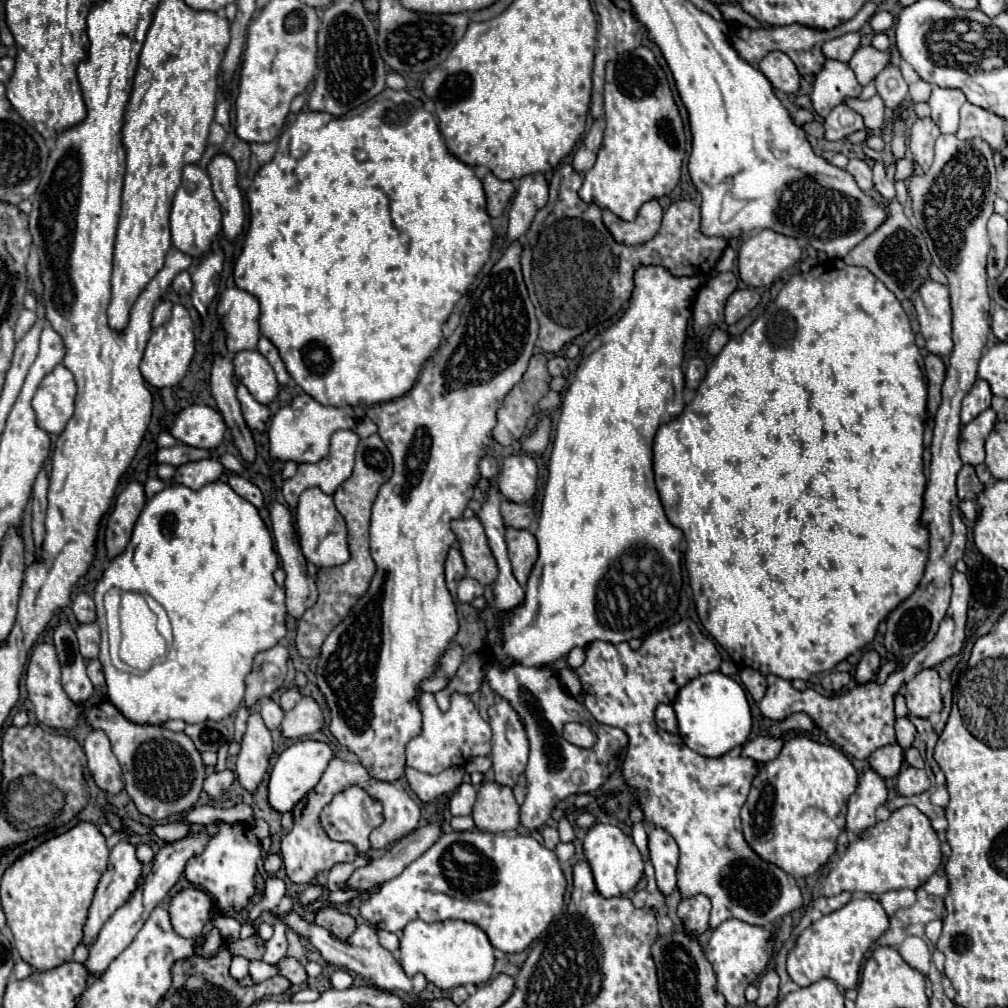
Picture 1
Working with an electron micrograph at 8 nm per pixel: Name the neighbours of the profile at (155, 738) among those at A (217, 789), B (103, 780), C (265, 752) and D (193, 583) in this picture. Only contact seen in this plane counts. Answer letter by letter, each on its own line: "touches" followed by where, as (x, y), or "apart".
A: touches (203, 783)
B: touches (114, 755)
C: apart
D: touches (128, 718)

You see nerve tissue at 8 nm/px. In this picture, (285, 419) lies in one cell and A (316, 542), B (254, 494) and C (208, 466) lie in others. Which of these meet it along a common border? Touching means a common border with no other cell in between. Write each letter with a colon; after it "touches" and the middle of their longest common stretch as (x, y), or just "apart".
A: apart
B: apart
C: apart

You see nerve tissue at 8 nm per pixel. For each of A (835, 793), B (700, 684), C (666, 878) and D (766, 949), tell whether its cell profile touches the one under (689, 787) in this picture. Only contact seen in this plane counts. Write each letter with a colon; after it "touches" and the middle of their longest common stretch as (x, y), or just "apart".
A: touches (748, 842)
B: touches (698, 752)
C: touches (678, 850)
D: touches (744, 922)

